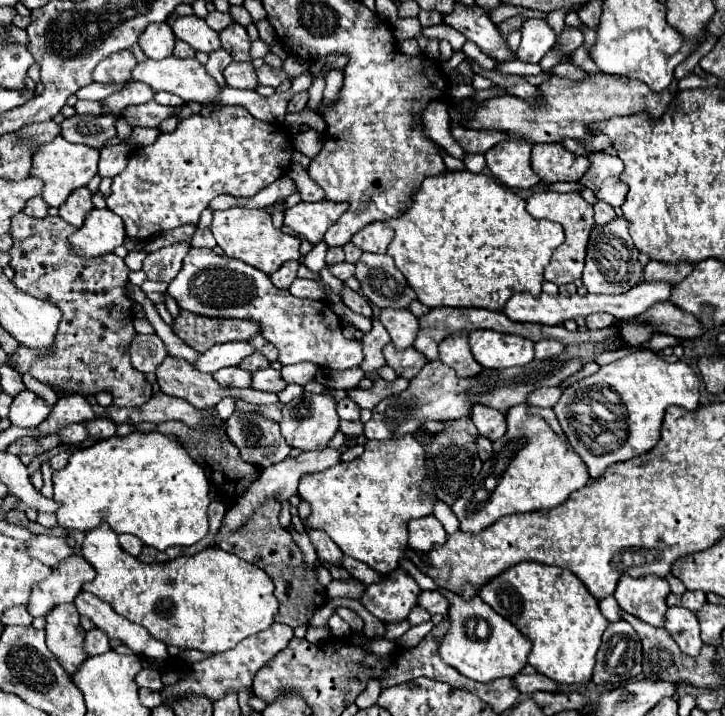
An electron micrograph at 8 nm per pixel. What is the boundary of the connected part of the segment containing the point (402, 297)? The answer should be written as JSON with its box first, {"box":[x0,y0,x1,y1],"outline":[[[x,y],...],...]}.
{"box":[355,253,415,309],"outline":[[[363,253],[355,267],[355,279],[361,283],[361,291],[369,303],[381,309],[407,309],[415,299],[413,289],[407,285],[405,277],[389,255]]]}

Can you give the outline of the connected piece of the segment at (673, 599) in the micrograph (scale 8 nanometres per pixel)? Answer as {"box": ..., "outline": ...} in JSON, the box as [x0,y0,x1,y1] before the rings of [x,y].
{"box":[667,591,705,611],"outline":[[[685,591],[683,595],[673,595],[669,593],[667,597],[667,605],[679,605],[679,607],[687,607],[691,611],[699,611],[705,605],[705,593],[703,591]]]}

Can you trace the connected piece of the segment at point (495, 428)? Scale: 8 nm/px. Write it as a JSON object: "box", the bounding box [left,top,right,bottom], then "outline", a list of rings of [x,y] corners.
{"box":[471,405,505,441],"outline":[[[475,405],[473,411],[471,411],[471,421],[475,423],[479,435],[487,437],[489,441],[495,441],[499,437],[505,435],[505,417],[497,411],[497,409],[491,409],[491,407],[485,407],[485,405]]]}

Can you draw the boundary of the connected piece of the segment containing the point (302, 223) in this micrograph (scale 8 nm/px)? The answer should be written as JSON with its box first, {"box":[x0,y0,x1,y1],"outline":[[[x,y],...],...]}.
{"box":[285,201,347,245],"outline":[[[317,201],[317,203],[297,203],[291,209],[285,209],[285,225],[295,233],[305,237],[309,243],[317,245],[323,241],[325,231],[347,211],[345,203]]]}

